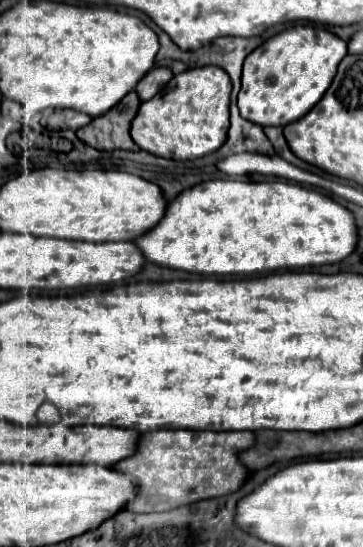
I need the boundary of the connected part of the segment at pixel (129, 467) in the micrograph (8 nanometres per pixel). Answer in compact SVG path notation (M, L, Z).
M166 429L152 431L138 437L136 453L118 461L116 471L128 473L136 479L136 497L126 505L134 513L170 511L180 505L190 505L200 499L220 497L236 491L248 469L238 463L238 453L254 445L250 431L192 431L192 429Z

